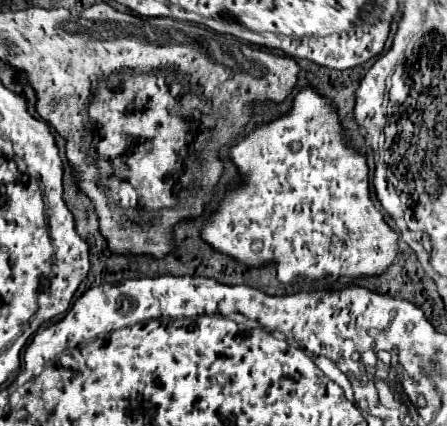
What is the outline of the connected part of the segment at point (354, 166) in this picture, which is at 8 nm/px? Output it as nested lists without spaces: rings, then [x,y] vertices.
[[[312,87],[296,95],[292,111],[286,117],[258,127],[244,141],[236,143],[230,149],[230,157],[244,175],[244,183],[224,197],[220,209],[202,229],[204,241],[216,251],[256,267],[274,261],[280,283],[326,275],[344,275],[348,279],[376,275],[386,271],[396,259],[398,233],[388,227],[370,199],[366,157],[342,141],[336,107]]]

